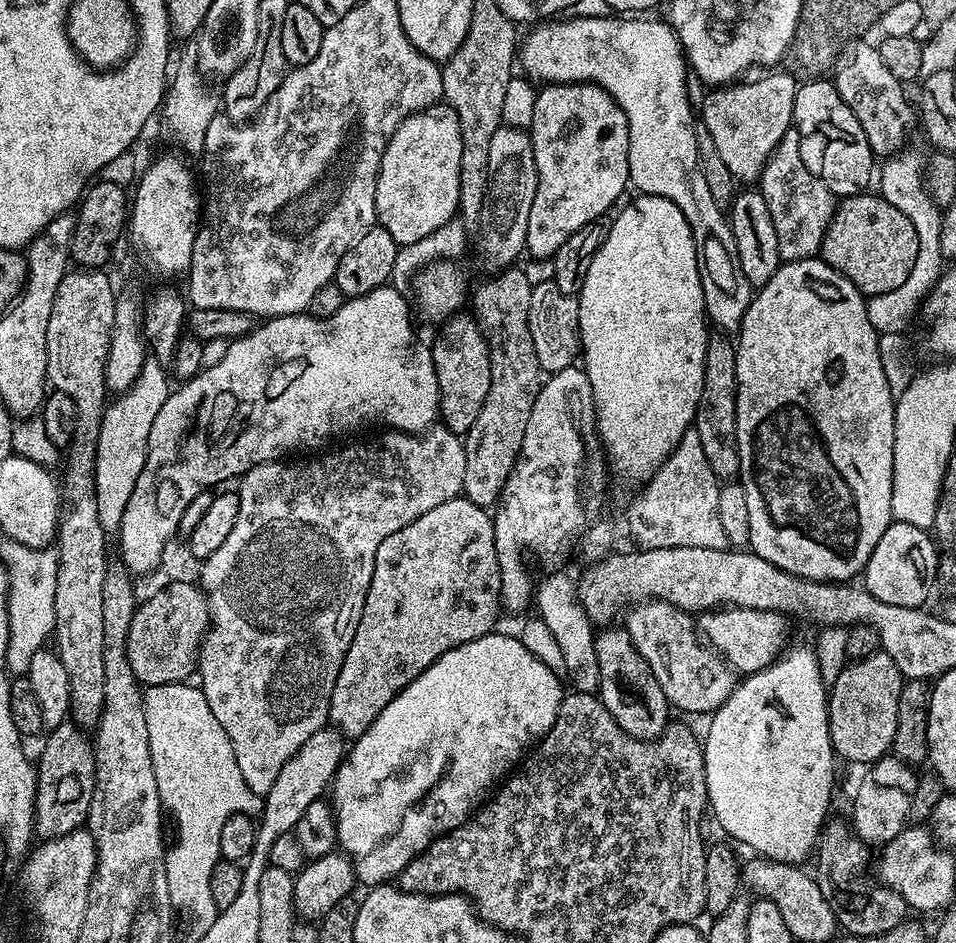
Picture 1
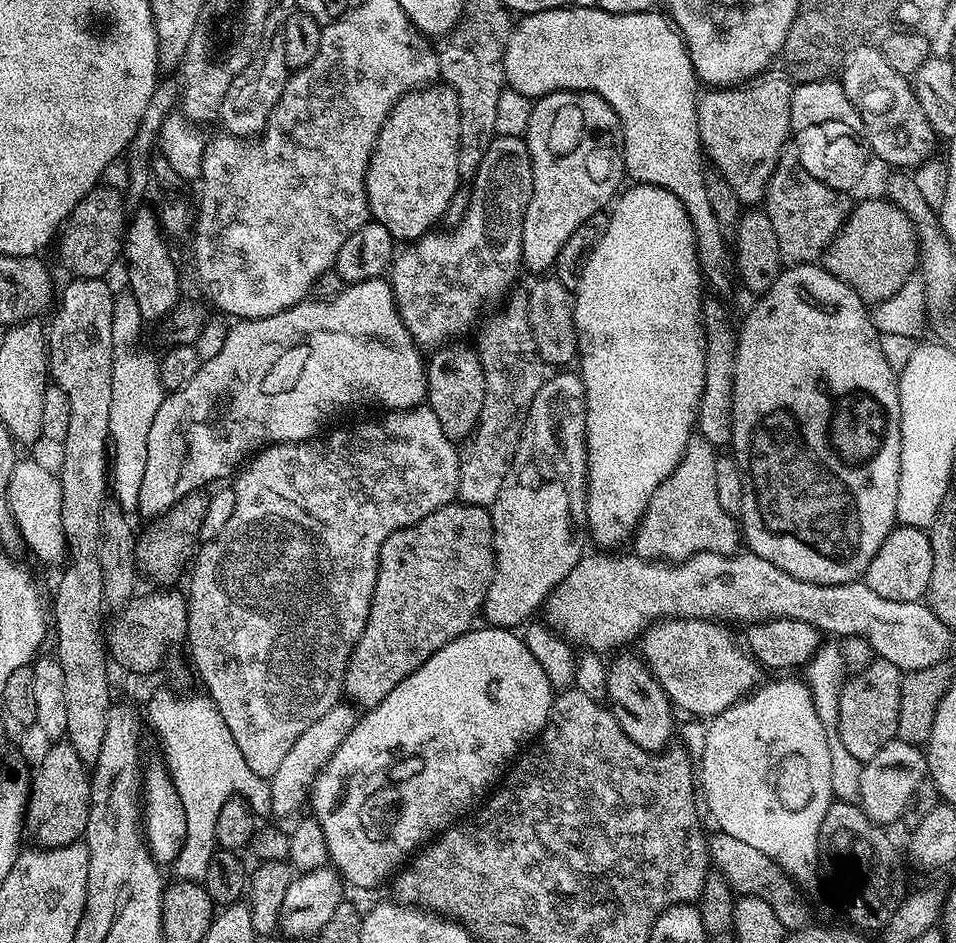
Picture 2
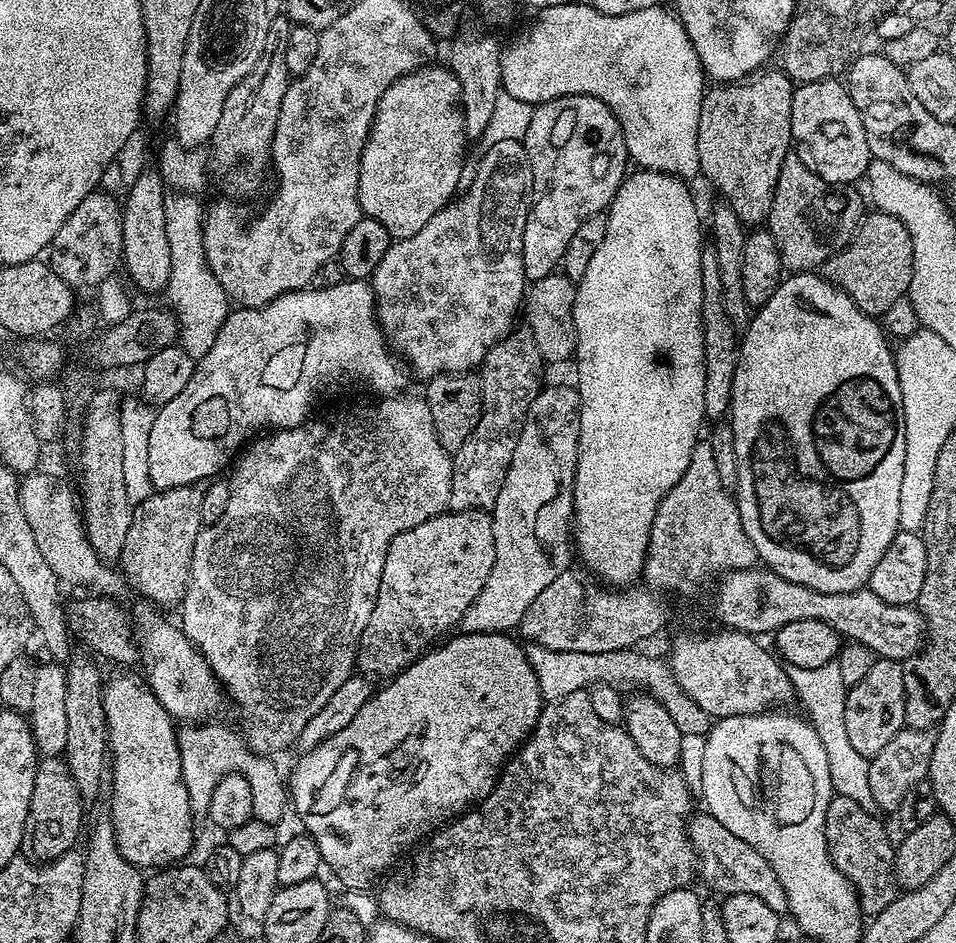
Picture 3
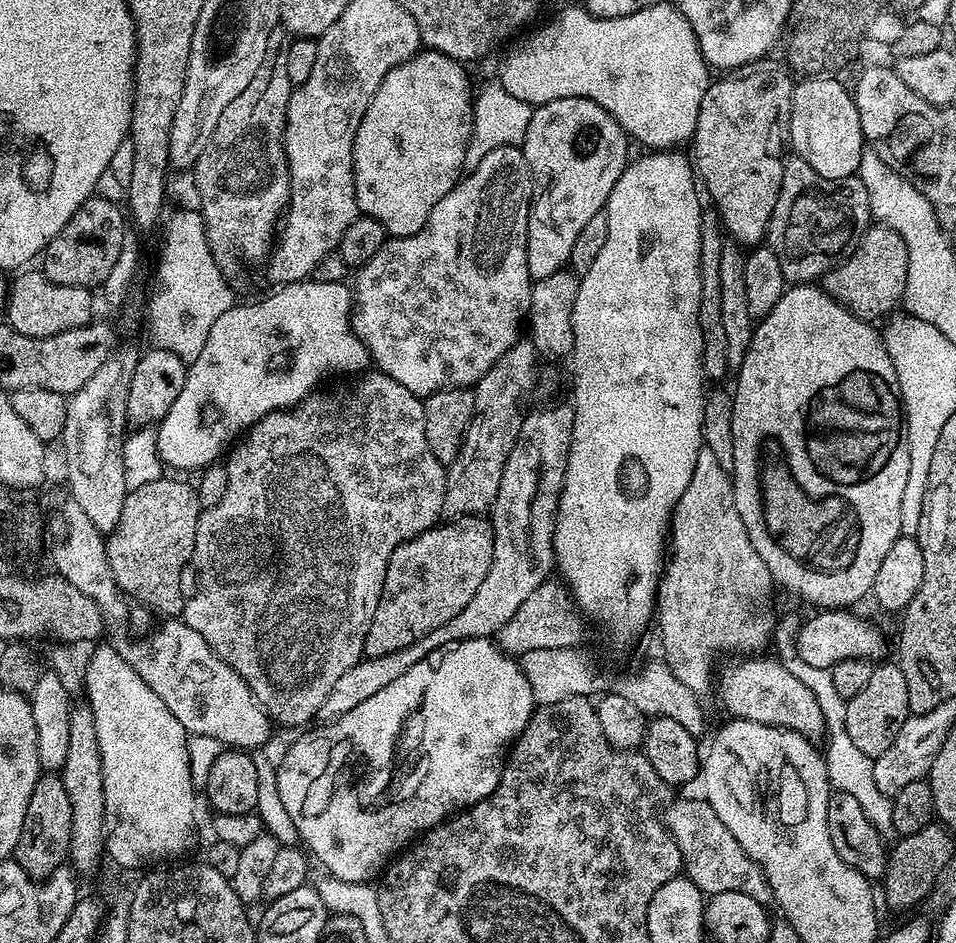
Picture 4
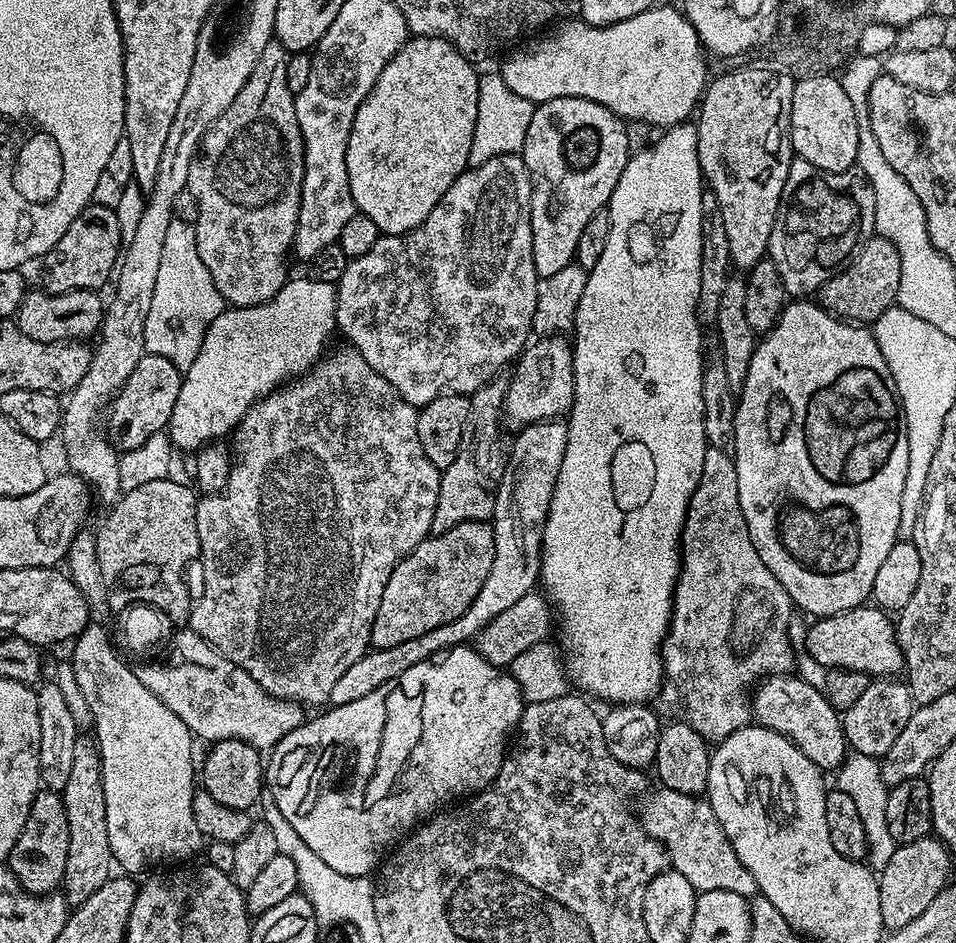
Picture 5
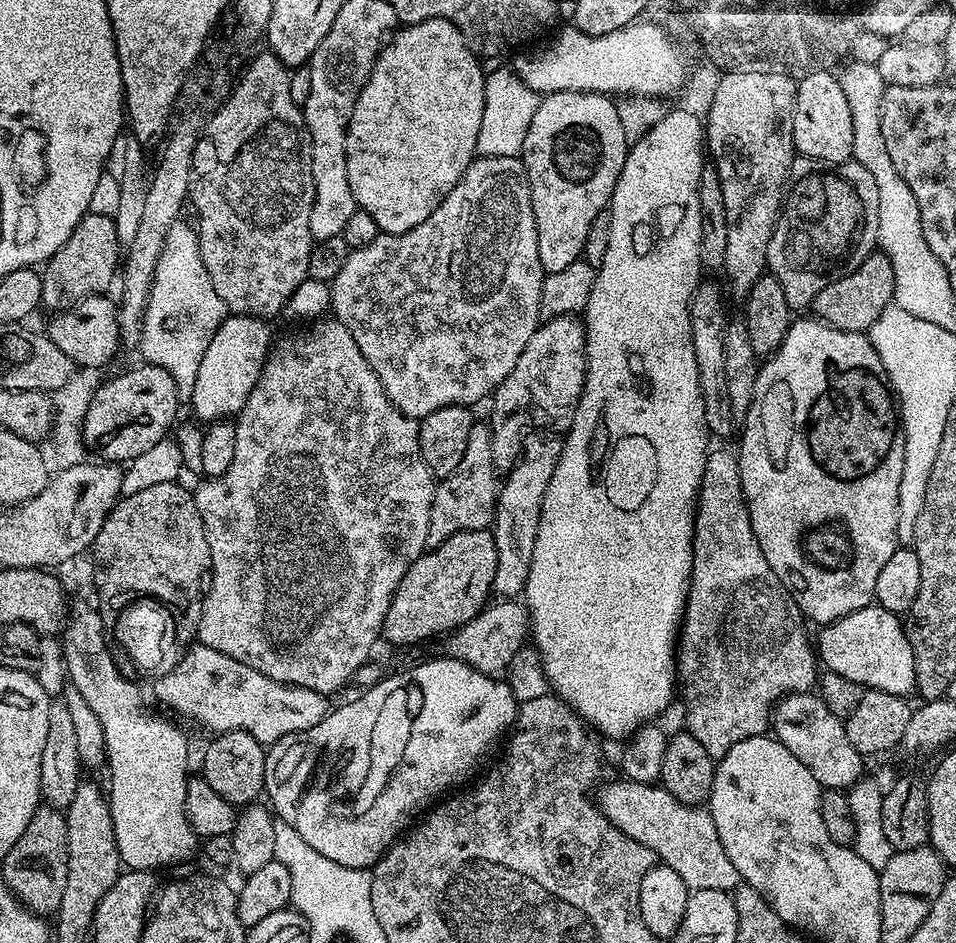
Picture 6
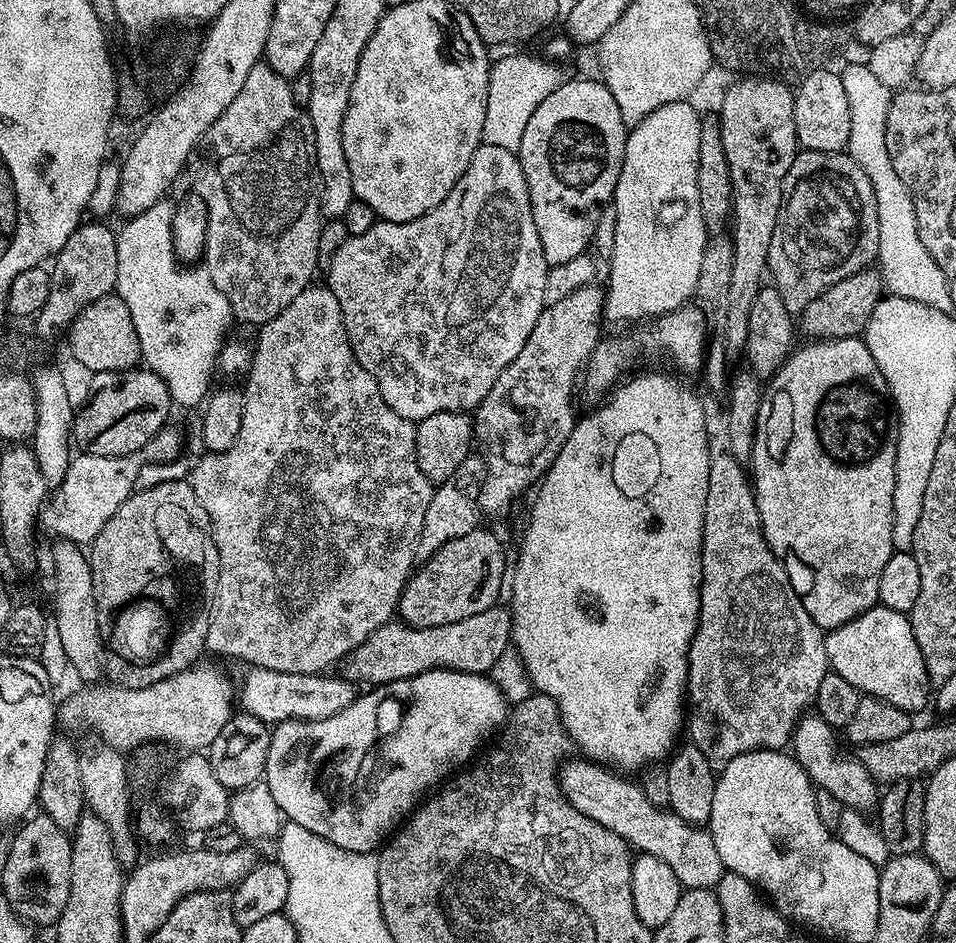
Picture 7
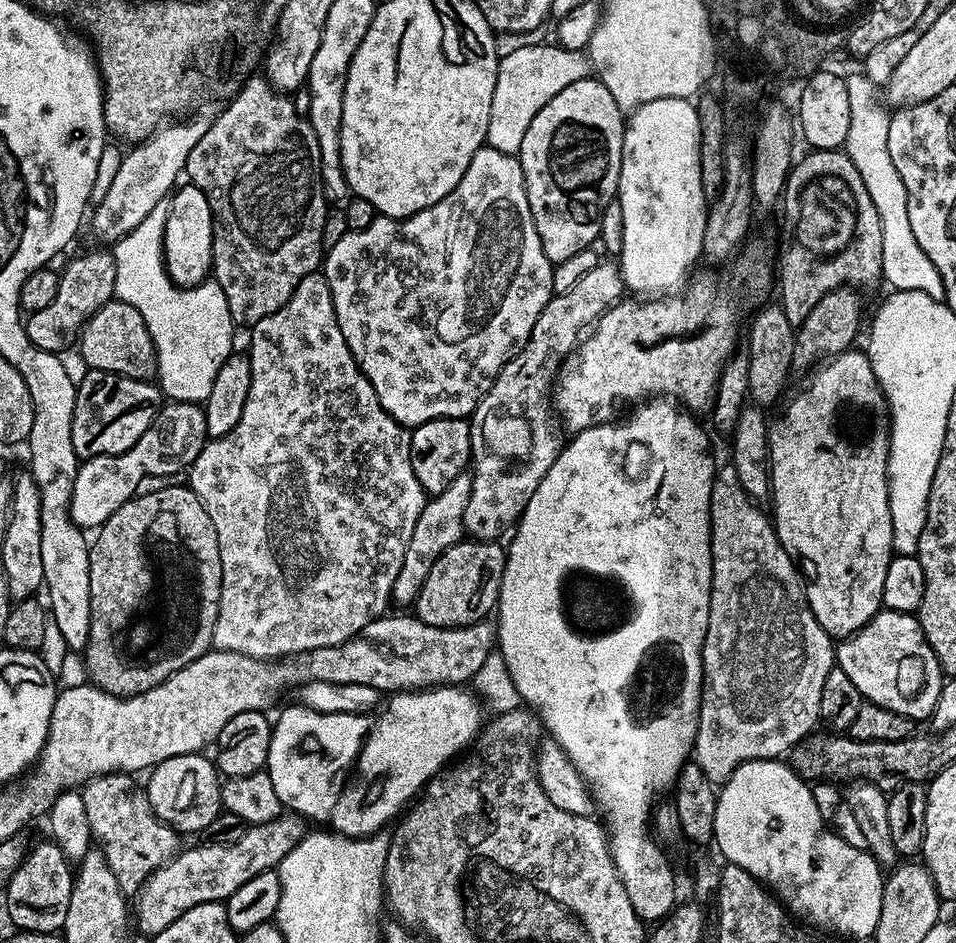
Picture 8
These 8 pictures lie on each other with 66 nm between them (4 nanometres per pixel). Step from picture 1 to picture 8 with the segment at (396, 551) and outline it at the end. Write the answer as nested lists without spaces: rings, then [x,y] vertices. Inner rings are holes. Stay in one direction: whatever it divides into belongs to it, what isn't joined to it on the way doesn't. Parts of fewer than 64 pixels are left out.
[[[465,538],[459,544],[452,544],[430,566],[430,574],[426,574],[426,582],[422,582],[422,590],[414,605],[416,619],[426,622],[426,626],[439,628],[465,628],[467,624],[479,624],[484,616],[493,611],[496,601],[500,599],[502,574],[504,573],[504,558],[506,548],[503,543],[494,540],[473,540]]]

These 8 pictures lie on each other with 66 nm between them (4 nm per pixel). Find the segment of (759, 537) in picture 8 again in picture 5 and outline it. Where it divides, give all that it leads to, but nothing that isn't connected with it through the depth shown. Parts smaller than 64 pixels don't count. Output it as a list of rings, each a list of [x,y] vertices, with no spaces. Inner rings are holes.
[[[710,448],[706,450],[706,458],[702,462],[702,478],[690,498],[690,506],[686,514],[684,529],[680,535],[680,577],[676,579],[676,592],[672,595],[672,612],[668,619],[668,632],[660,646],[662,668],[665,673],[680,672],[680,696],[684,699],[686,723],[698,733],[703,740],[719,742],[730,738],[740,728],[749,727],[752,720],[750,703],[750,686],[770,676],[783,676],[793,671],[797,663],[797,653],[792,653],[792,640],[788,637],[788,619],[794,613],[794,605],[786,590],[766,570],[766,562],[758,558],[758,550],[754,550],[754,542],[750,542],[750,530],[746,530],[746,518],[742,518],[742,506],[738,502],[738,470],[736,461],[729,453]]]

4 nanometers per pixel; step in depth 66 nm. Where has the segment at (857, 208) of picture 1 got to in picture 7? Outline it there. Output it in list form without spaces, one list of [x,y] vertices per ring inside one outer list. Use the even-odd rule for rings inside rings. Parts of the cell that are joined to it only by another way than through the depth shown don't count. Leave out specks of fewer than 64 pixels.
[[[875,267],[863,268],[858,274],[850,274],[850,278],[842,278],[842,282],[834,282],[810,306],[806,306],[798,316],[798,328],[805,337],[812,340],[837,340],[847,336],[860,336],[864,327],[870,322],[870,314],[874,314],[874,306],[885,295],[885,284],[881,273]]]

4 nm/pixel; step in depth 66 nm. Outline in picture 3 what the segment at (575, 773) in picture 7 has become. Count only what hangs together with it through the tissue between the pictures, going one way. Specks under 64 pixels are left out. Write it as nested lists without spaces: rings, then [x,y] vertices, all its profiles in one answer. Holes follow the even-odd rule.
[[[706,810],[698,812],[688,821],[688,837],[692,840],[692,849],[696,851],[699,879],[704,879],[719,894],[754,894],[761,902],[766,902],[770,910],[787,913],[786,892],[782,890],[782,882],[778,882],[778,874],[774,874],[770,862],[766,862],[766,858],[762,858],[754,846],[746,846],[742,838],[730,834],[730,830],[726,830],[718,818]]]

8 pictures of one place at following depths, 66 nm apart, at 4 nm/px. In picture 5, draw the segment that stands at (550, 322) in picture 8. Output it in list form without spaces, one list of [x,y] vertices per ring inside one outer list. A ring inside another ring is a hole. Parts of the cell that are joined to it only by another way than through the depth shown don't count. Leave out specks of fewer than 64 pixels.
[[[563,335],[536,338],[525,347],[515,361],[516,370],[508,380],[502,413],[507,423],[509,420],[515,426],[523,426],[567,417],[574,402],[572,353],[571,343]]]

